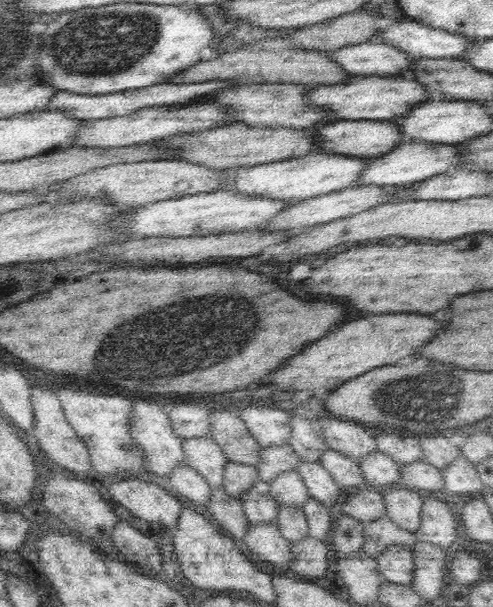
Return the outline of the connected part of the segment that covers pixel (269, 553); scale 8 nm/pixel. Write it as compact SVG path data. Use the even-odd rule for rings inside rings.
M247 523L243 537L246 549L260 561L268 561L284 571L291 560L290 542L279 532L276 524Z

